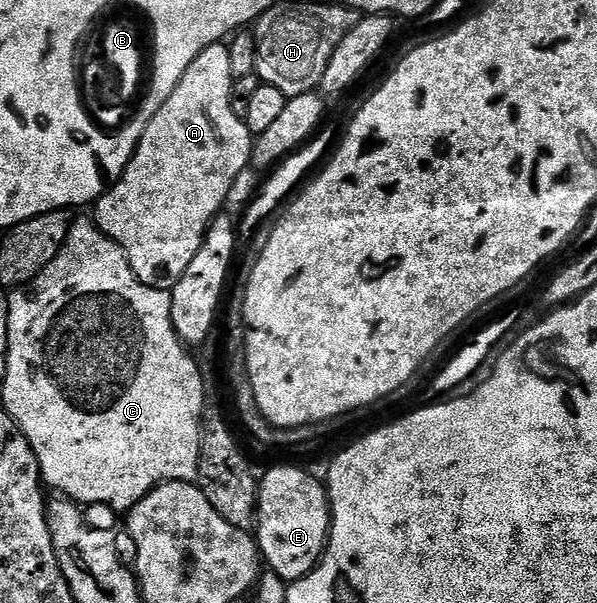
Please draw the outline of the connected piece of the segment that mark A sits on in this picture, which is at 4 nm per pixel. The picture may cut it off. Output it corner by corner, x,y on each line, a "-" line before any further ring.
216,44
201,51
173,88
173,96
149,120
125,172
94,203
95,225
125,252
140,280
158,290
170,292
185,276
185,268
193,264
211,222
226,207
223,205
235,186
235,177
252,161
253,135
247,123
233,112
232,87
227,48

